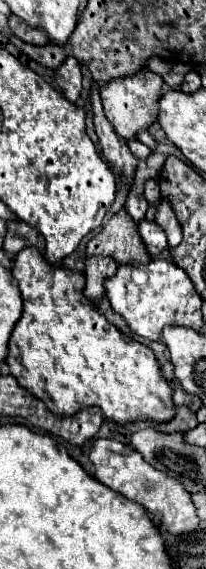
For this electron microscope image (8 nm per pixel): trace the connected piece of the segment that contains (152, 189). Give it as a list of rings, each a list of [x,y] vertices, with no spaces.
[[[150,179],[148,183],[146,183],[146,201],[148,201],[148,205],[158,205],[158,201],[160,201],[160,187],[158,187],[158,181],[156,179]]]

